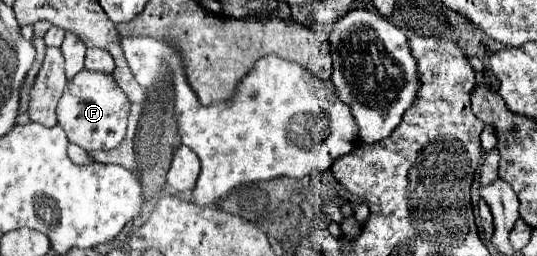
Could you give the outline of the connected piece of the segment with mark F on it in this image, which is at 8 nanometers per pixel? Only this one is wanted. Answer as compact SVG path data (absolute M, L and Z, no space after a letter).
M83 69L67 83L57 105L57 119L71 143L83 147L85 151L105 151L115 149L125 139L129 109L131 101L115 83L111 73Z

